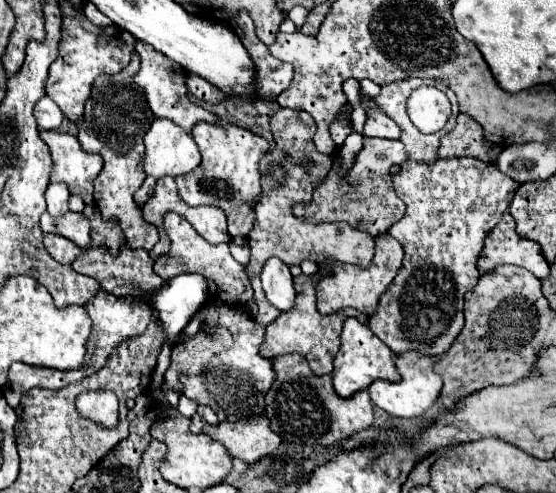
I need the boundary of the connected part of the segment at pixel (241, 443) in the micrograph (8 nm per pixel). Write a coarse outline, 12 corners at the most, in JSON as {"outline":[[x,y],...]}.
{"outline":[[264,415],[206,425],[232,457],[248,465],[272,455],[282,437]]}

